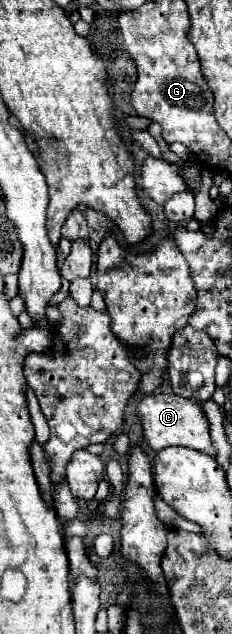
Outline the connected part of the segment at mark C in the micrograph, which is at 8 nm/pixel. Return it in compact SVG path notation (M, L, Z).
M155 393L155 395L145 395L139 401L137 413L143 423L145 441L153 451L179 445L179 447L189 447L215 457L215 447L211 445L211 435L207 429L207 417L203 417L203 409L199 403L177 395L169 395L169 393Z

